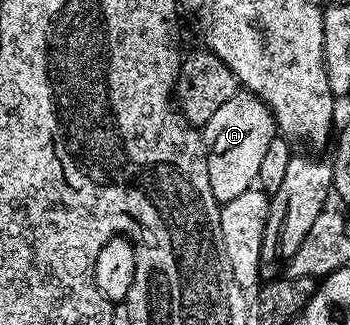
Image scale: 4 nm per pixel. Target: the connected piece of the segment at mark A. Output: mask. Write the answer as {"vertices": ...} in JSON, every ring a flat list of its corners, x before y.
{"vertices":[[238,90,225,105,201,128,203,146,207,148,209,189,220,205,233,201,240,193,256,186,261,173,261,161,269,149,269,141,277,138,275,119,271,110,251,91]]}

